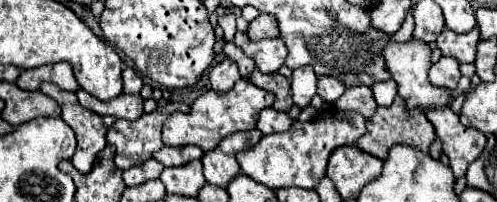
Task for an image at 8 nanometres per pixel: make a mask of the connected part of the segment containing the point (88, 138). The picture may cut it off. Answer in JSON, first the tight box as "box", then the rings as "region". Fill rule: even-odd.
{"box":[39,83,107,173],"region":[[[41,83],[39,91],[53,97],[61,105],[63,121],[67,121],[69,127],[77,135],[77,151],[75,151],[71,163],[79,173],[89,173],[93,169],[93,161],[95,161],[97,153],[107,145],[107,141],[105,141],[107,127],[101,121],[101,115],[91,113],[89,109],[81,107],[75,93],[65,91],[57,85]]]}

